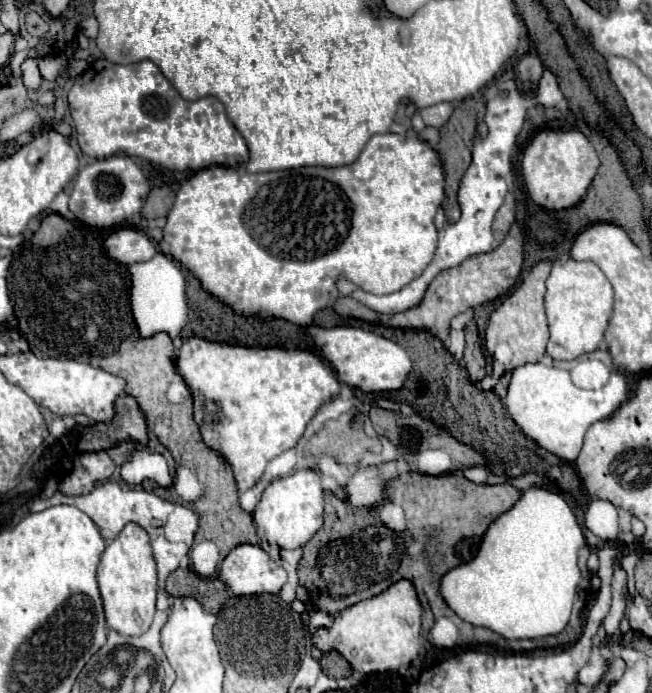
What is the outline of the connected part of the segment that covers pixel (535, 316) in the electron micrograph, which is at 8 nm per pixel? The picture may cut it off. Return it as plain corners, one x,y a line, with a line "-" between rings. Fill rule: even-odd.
542,260
538,262
528,276
522,280
522,284
506,298
498,310
490,316
488,328
486,328
486,350
494,358
494,378
498,380
506,370
514,370
526,362
538,362
546,354
546,344
550,338
548,332
548,320
544,310
544,294
546,294
546,276
550,274
552,262

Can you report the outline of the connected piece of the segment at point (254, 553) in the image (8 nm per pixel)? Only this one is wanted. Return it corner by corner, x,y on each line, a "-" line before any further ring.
238,544
230,550
218,576
236,596
262,592
278,594
286,584
286,570
258,544

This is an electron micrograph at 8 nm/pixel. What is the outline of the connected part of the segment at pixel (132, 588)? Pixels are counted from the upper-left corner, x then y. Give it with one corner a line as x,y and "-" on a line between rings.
126,524
124,530
106,546
98,564
98,586
104,600
106,624
124,636
144,634
156,612
156,562
148,532
138,524

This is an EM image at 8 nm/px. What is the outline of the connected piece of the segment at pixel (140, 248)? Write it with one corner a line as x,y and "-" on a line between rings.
118,228
106,238
104,248
114,260
126,266
134,262
150,260
156,254
156,246
152,246
150,238
134,228

